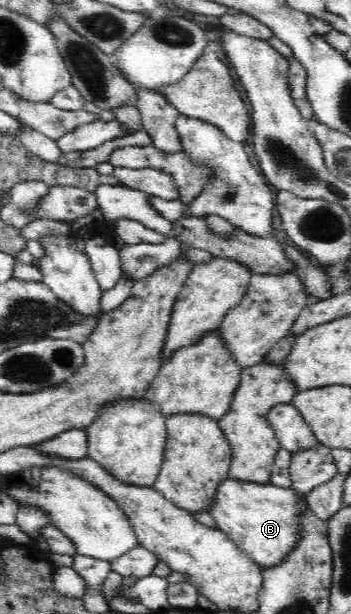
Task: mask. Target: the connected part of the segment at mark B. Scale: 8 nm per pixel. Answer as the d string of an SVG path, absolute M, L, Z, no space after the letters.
M229 476L219 484L219 489L215 492L215 503L211 505L210 515L215 519L217 528L264 570L277 567L291 551L295 551L296 543L299 541L299 525L308 511L307 501L301 500L300 493L292 488L284 489L270 483L244 482Z

